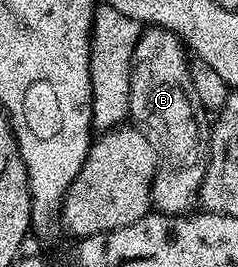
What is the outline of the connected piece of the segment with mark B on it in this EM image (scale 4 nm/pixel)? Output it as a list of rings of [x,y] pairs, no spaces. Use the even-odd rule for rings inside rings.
[[[154,26],[148,27],[142,33],[135,47],[135,65],[131,68],[131,115],[134,127],[138,128],[143,133],[145,138],[149,138],[149,142],[153,146],[157,157],[157,167],[155,169],[155,180],[151,183],[151,202],[156,212],[164,212],[166,216],[182,216],[192,211],[191,207],[196,207],[199,204],[199,188],[203,184],[203,179],[207,174],[207,163],[211,158],[211,129],[212,125],[207,124],[209,113],[206,106],[201,102],[201,98],[197,98],[197,89],[193,86],[193,78],[191,77],[191,60],[189,59],[188,49],[185,47],[182,40],[175,33],[157,28]]]

